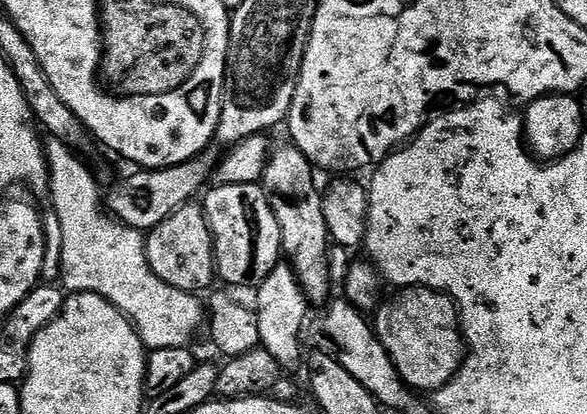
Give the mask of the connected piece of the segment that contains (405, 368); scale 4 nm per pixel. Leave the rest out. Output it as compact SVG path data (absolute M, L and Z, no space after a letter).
M427 287L402 290L390 303L384 303L375 311L377 338L406 387L417 393L432 393L446 387L461 370L467 354L457 304L442 291L430 291Z

